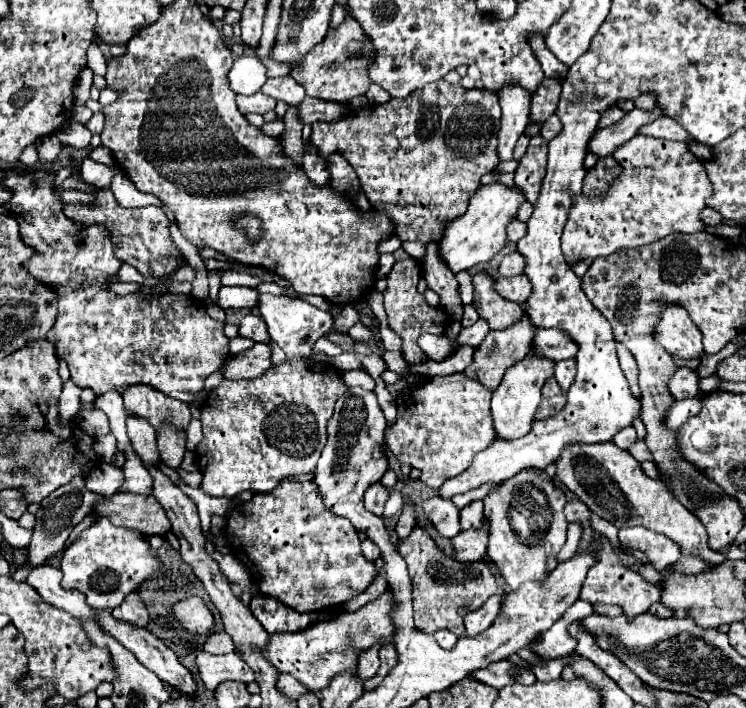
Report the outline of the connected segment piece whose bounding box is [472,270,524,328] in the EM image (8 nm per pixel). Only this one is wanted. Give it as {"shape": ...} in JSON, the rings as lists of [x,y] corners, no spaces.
{"shape":[[[486,270],[472,276],[472,286],[474,286],[474,302],[472,304],[478,310],[480,318],[488,320],[490,328],[506,328],[524,314],[520,304],[504,300],[496,292],[494,280]]]}

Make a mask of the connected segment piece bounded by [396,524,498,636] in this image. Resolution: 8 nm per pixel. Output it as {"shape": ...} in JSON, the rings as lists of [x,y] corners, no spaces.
{"shape":[[[414,526],[408,538],[396,542],[396,550],[408,564],[412,580],[412,604],[415,627],[420,632],[434,634],[448,628],[456,636],[464,636],[464,616],[478,610],[498,590],[498,582],[490,566],[482,560],[472,564],[460,564],[434,542],[426,526]]]}

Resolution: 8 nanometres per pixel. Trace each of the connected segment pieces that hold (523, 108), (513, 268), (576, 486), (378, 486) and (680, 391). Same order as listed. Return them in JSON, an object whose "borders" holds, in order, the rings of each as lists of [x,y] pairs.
{"borders":[[[[506,84],[498,94],[502,106],[502,126],[498,132],[498,158],[512,160],[512,150],[528,126],[530,94],[518,84]]],[[[512,252],[512,254],[504,256],[504,260],[500,262],[502,276],[516,276],[522,272],[524,272],[524,256],[520,256],[520,252]]],[[[612,440],[604,444],[572,444],[572,448],[564,448],[560,460],[554,464],[558,480],[588,504],[594,514],[602,516],[616,528],[644,526],[674,540],[684,556],[696,556],[708,564],[726,560],[722,552],[708,548],[708,536],[702,522],[670,496],[660,480],[648,478],[640,468],[640,462],[628,450],[612,444]]],[[[382,482],[370,484],[368,486],[368,492],[364,492],[364,506],[370,512],[374,512],[376,516],[382,516],[386,500],[388,500],[388,488]]],[[[682,366],[676,370],[676,374],[668,382],[670,394],[676,400],[686,400],[692,396],[700,396],[700,376],[696,370]]]]}

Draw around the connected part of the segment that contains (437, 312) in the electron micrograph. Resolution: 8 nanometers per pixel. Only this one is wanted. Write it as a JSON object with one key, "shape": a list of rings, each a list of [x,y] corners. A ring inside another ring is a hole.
{"shape":[[[412,258],[400,260],[394,264],[392,272],[388,274],[388,286],[384,290],[384,308],[386,308],[386,316],[388,316],[388,328],[394,330],[400,338],[402,338],[402,350],[404,350],[404,358],[408,364],[422,364],[428,358],[424,356],[424,352],[420,352],[420,346],[416,346],[416,340],[420,340],[422,334],[430,332],[436,336],[444,336],[446,326],[448,326],[448,314],[444,312],[444,308],[432,308],[426,298],[418,292],[417,286],[420,277],[420,264]]]}

